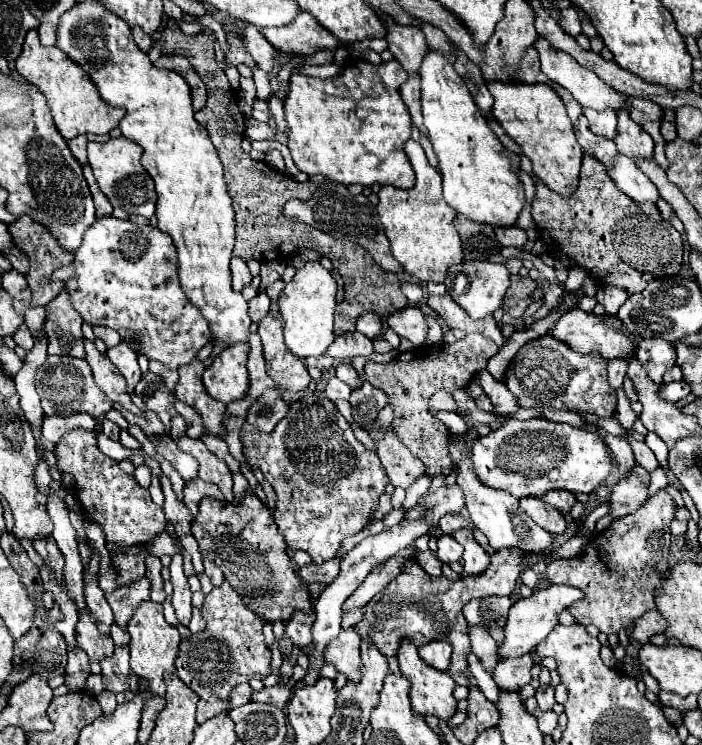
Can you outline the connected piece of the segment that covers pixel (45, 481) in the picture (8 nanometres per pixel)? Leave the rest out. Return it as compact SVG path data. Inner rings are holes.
M38 442L38 452L40 452L40 464L38 464L38 468L36 468L36 486L38 486L40 490L48 490L48 488L50 488L48 484L52 482L52 478L50 478L50 472L48 472L48 464L46 464L44 456L42 456L44 448L40 446L40 442Z

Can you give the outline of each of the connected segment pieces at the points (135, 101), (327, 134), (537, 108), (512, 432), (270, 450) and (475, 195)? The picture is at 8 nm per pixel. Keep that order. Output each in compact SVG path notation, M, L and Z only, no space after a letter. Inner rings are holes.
M84 2L68 10L60 18L56 46L64 50L76 64L80 64L88 72L100 96L110 106L126 108L126 116L120 122L122 136L136 142L144 150L140 164L156 184L158 228L164 234L168 234L176 246L176 254L178 254L176 266L178 266L180 286L188 296L188 300L208 320L210 332L212 332L212 344L224 342L226 346L234 346L240 342L248 342L250 324L252 324L248 316L248 302L244 300L242 294L232 290L232 278L230 278L230 258L232 258L234 226L236 226L232 200L226 192L222 164L218 160L216 148L212 146L206 130L194 120L188 84L180 74L172 70L154 68L148 56L136 48L130 34L130 26L124 20L120 20L116 14L108 12L100 2Z
M360 58L360 68L356 64L350 64L350 66L344 66L340 72L360 72L360 76L356 74L350 74L350 76L334 76L334 78L328 78L328 80L322 80L322 78L312 78L312 76L304 76L304 74L292 74L290 78L290 92L284 100L284 112L286 112L286 122L288 122L288 148L290 148L290 154L294 158L294 164L304 172L304 174L322 174L324 178L330 178L334 182L342 182L342 184L362 184L362 186L372 186L374 182L378 184L390 184L390 186L396 186L396 188L412 188L414 186L414 174L412 174L412 166L410 166L410 160L404 152L404 142L410 138L410 132L412 132L412 120L410 120L410 112L400 96L400 86L408 80L408 74L404 72L404 68L400 66L400 62L396 62L394 58L388 60L388 62L382 62L382 64L370 64L366 60Z
M490 82L488 90L494 96L494 106L492 106L494 118L532 160L534 174L560 196L572 196L578 188L578 174L584 152L576 142L572 122L566 114L560 96L556 96L556 92L544 84Z
M542 418L508 420L472 446L472 466L486 486L508 490L516 498L542 496L546 490L562 488L590 494L612 470L612 454L598 434Z
M310 394L290 404L286 418L276 426L272 434L262 434L246 422L240 438L244 444L246 460L254 468L262 470L264 478L272 484L278 496L274 520L280 532L284 534L286 544L292 550L306 550L316 564L334 558L342 540L358 534L368 524L370 514L376 510L378 496L384 492L384 486L388 484L388 476L384 474L384 466L380 466L380 458L376 458L374 452L366 450L356 440L352 426L338 412L336 404L324 396Z
M428 52L422 62L420 76L424 126L428 128L430 142L440 160L444 200L458 214L474 222L514 226L526 202L524 188L518 178L520 156L504 148L496 134L488 128L464 80L442 54Z

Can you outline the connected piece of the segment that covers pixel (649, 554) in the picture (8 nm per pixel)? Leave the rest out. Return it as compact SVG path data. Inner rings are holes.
M660 490L648 498L638 512L612 520L604 532L586 544L582 554L548 564L546 580L550 584L566 584L584 592L584 600L568 608L578 624L594 624L608 636L620 630L630 632L644 612L656 608L656 590L670 574L670 522L674 520L674 512L674 500L666 490Z

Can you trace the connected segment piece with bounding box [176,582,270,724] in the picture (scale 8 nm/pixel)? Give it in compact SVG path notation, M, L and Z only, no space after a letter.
M228 582L214 588L204 598L202 618L206 620L206 630L192 634L190 640L182 642L176 658L178 678L200 696L196 712L198 724L216 714L228 712L228 694L234 686L250 682L252 678L264 680L270 674L270 652L264 646L262 620L248 606L244 606L242 598Z

